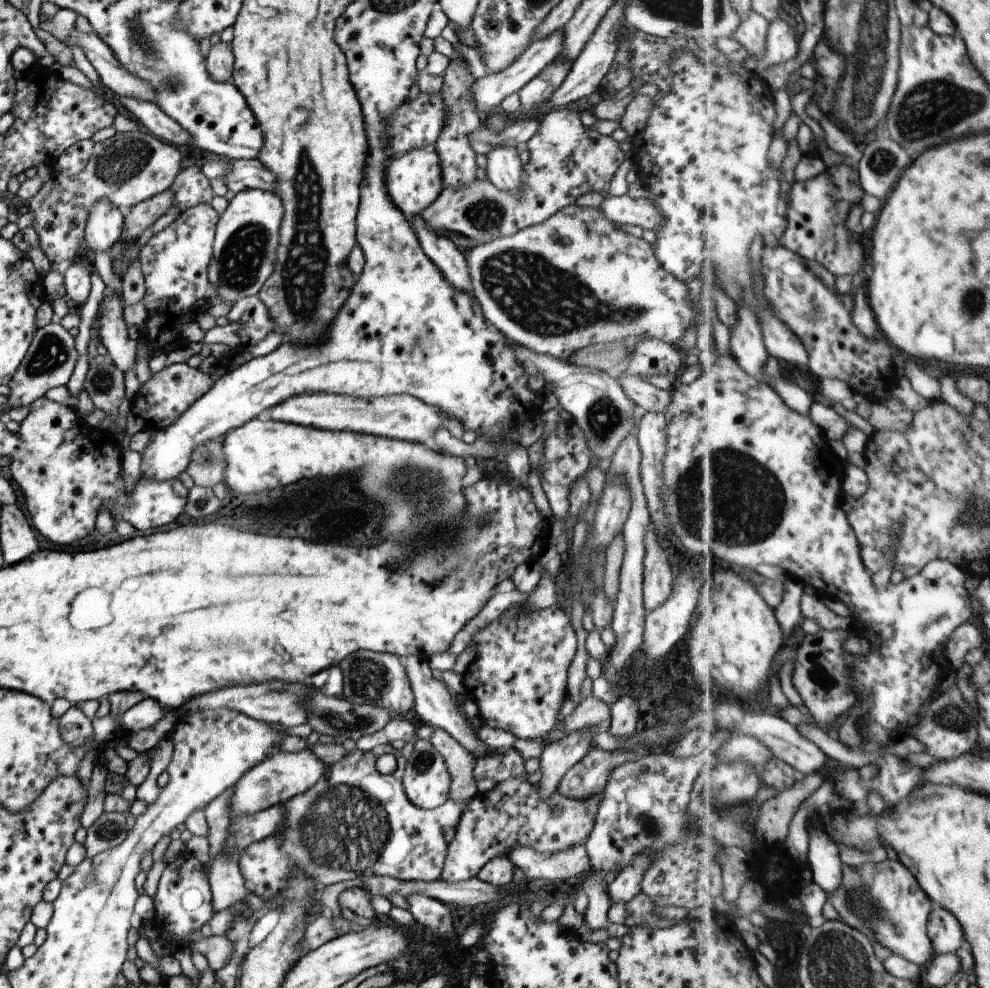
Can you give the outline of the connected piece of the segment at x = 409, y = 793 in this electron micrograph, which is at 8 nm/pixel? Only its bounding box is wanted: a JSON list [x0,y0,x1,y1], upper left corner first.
[402,739,449,810]

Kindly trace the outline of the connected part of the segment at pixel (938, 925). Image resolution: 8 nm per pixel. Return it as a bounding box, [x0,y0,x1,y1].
[928,904,965,955]

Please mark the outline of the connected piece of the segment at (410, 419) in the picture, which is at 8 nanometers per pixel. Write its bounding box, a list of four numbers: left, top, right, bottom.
[269,392,446,444]

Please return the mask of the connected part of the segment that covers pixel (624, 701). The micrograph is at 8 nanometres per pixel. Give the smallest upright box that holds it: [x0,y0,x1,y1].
[607,696,637,738]

